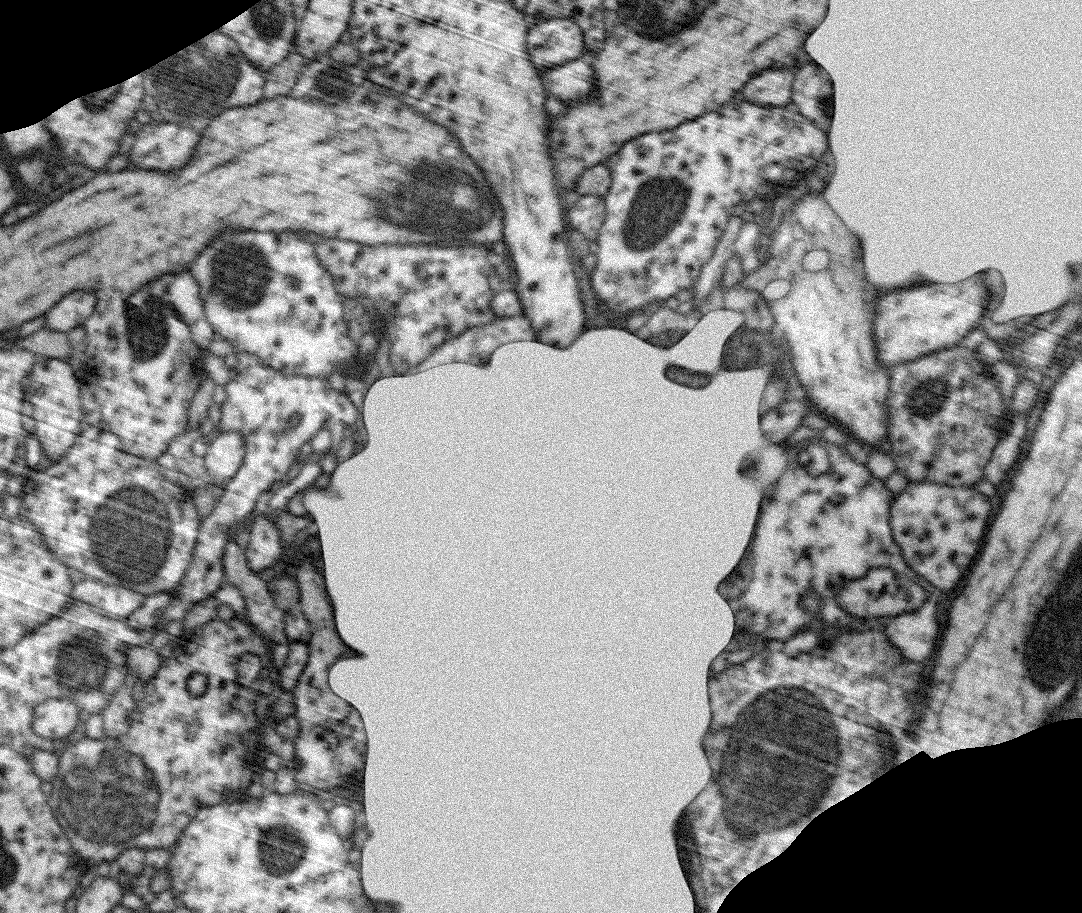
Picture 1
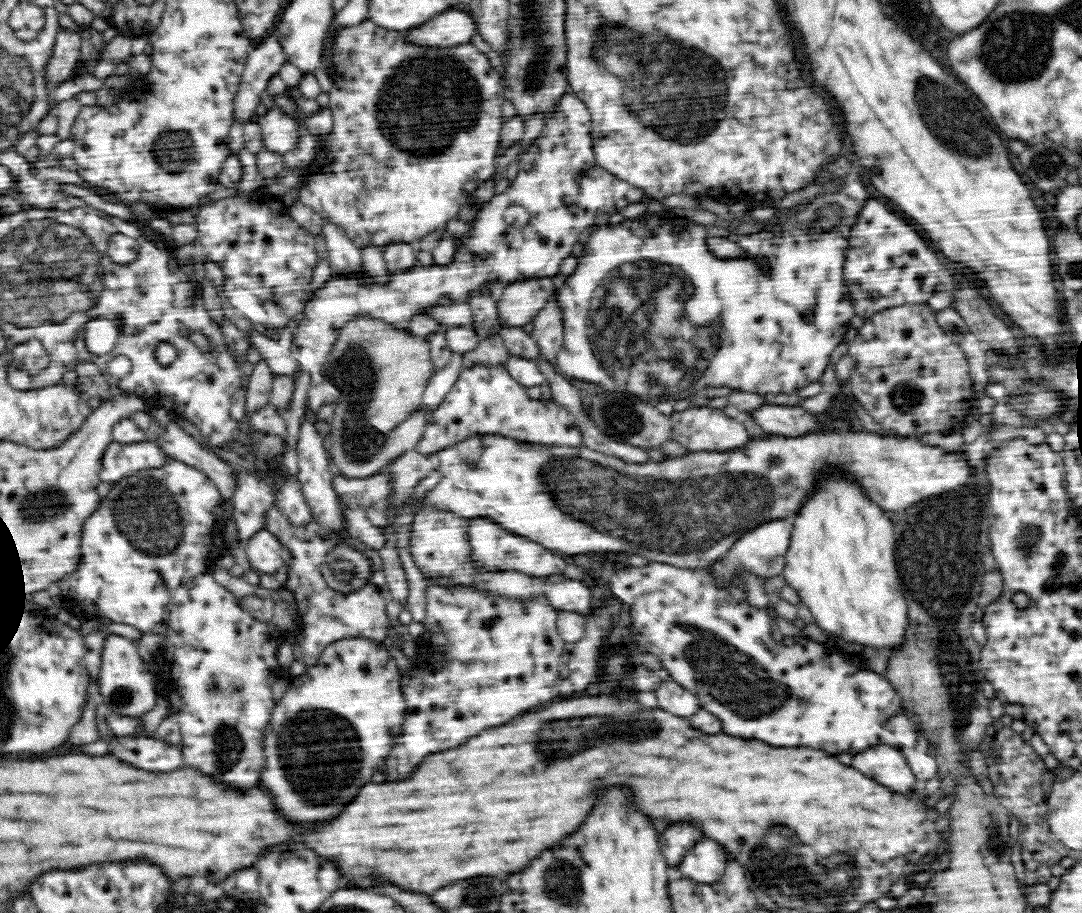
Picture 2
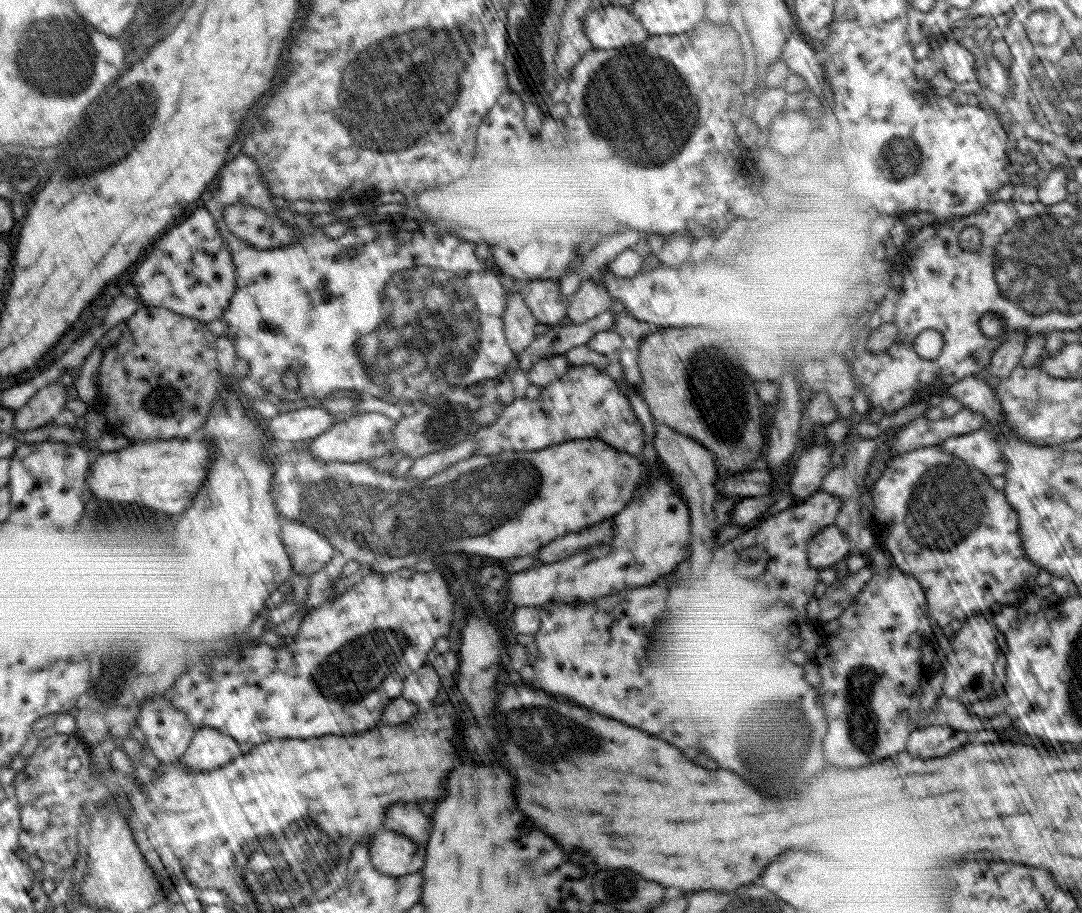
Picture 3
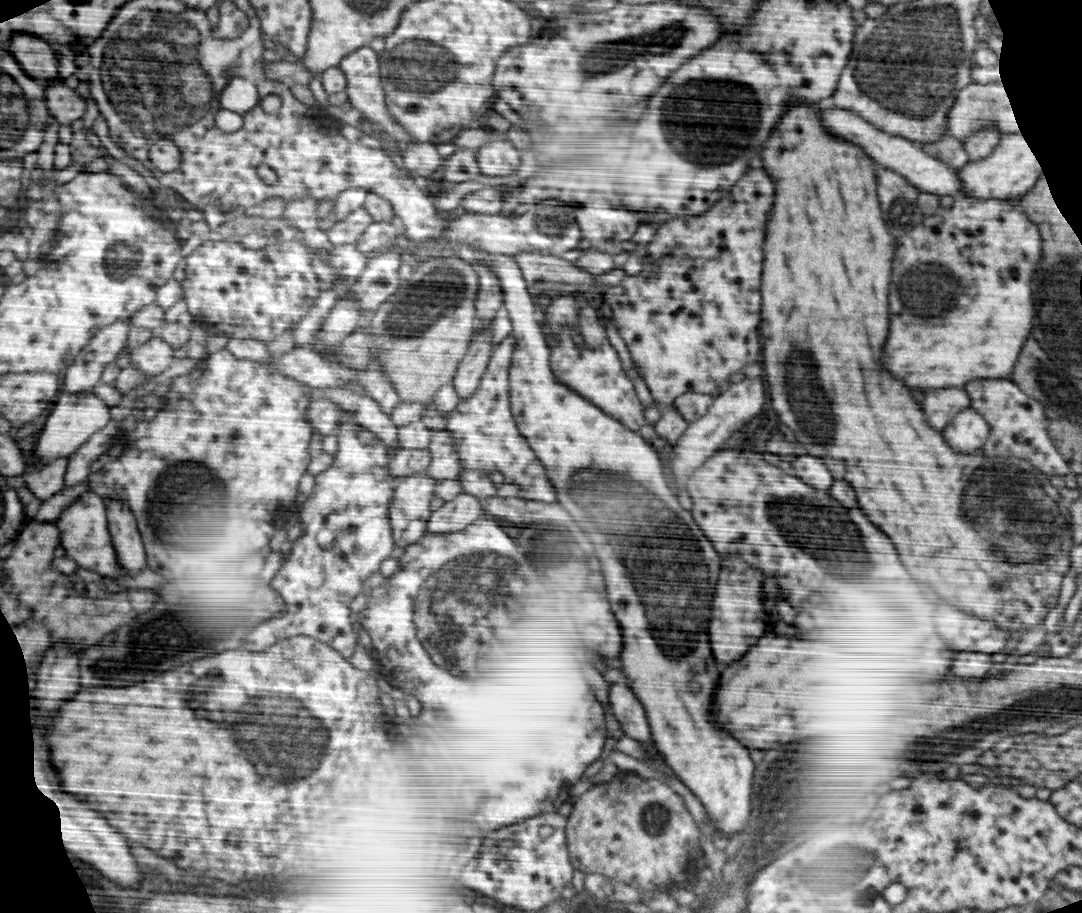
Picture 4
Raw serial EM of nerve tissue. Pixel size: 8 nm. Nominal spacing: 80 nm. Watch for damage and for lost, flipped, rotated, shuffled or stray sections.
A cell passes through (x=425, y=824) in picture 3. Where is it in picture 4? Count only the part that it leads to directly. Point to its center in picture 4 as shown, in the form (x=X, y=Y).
(x=940, y=406)

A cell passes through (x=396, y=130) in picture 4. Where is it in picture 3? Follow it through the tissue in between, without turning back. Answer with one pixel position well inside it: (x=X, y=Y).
(x=979, y=449)

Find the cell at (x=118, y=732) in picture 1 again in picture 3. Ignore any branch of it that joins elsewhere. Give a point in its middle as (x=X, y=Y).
(x=1007, y=356)

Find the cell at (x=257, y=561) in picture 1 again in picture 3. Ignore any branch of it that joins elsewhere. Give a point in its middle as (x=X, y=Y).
(x=813, y=463)

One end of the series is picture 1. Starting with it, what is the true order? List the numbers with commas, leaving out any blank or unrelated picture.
1, 3, 2, 4

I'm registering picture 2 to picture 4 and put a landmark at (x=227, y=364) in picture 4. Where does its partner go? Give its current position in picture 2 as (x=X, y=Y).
(x=314, y=203)

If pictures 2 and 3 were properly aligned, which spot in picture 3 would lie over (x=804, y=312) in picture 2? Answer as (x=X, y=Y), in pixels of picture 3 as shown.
(x=265, y=320)

